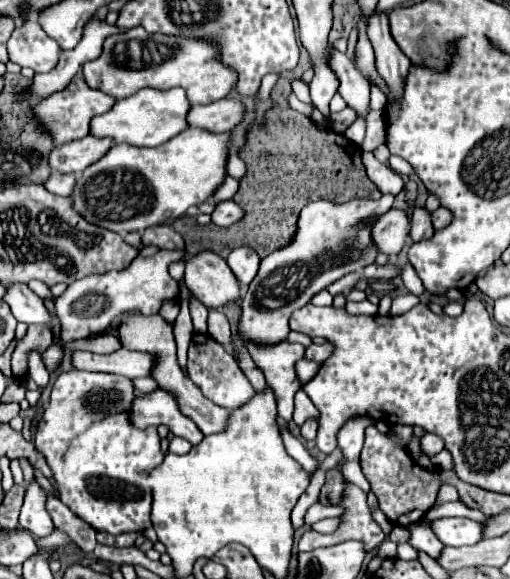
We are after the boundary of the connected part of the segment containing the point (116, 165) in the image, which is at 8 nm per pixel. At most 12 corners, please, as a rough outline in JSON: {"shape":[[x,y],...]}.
{"shape":[[228,133],[112,145],[72,209],[114,233],[170,223],[224,179]]}

